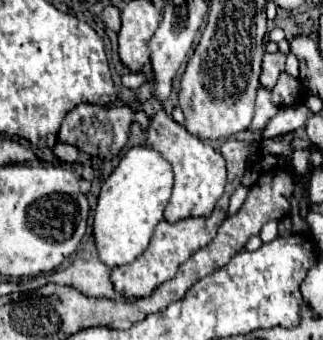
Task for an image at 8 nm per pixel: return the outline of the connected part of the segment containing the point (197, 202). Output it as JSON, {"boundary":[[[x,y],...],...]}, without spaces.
{"boundary":[[[158,111],[148,127],[146,145],[156,149],[174,171],[174,187],[172,197],[166,205],[164,219],[168,223],[176,223],[188,217],[210,217],[216,201],[224,193],[226,185],[226,163],[224,157],[208,143],[202,143],[196,135],[188,133],[182,125],[178,125],[170,115]]]}

